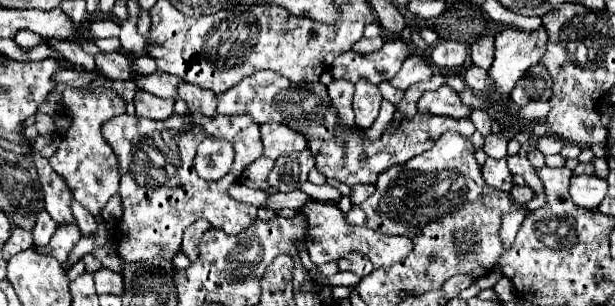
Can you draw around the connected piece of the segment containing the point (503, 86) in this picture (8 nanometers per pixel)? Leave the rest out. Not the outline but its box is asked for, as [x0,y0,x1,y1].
[489,27,547,97]

